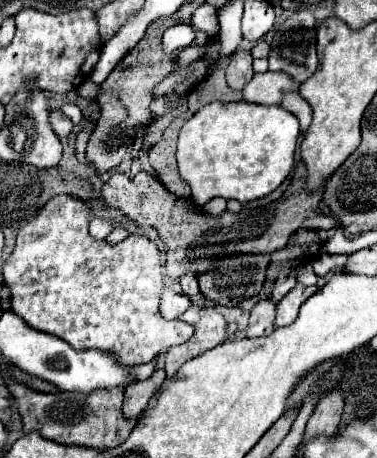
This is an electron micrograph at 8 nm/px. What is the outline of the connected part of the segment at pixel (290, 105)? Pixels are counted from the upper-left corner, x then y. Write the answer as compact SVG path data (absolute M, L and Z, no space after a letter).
M287 94L287 96L283 98L281 106L287 108L289 112L293 112L293 114L297 116L297 120L299 120L299 124L301 124L301 132L305 134L307 128L309 128L309 124L311 124L311 116L313 116L309 102L307 102L305 98L301 98L299 94Z

